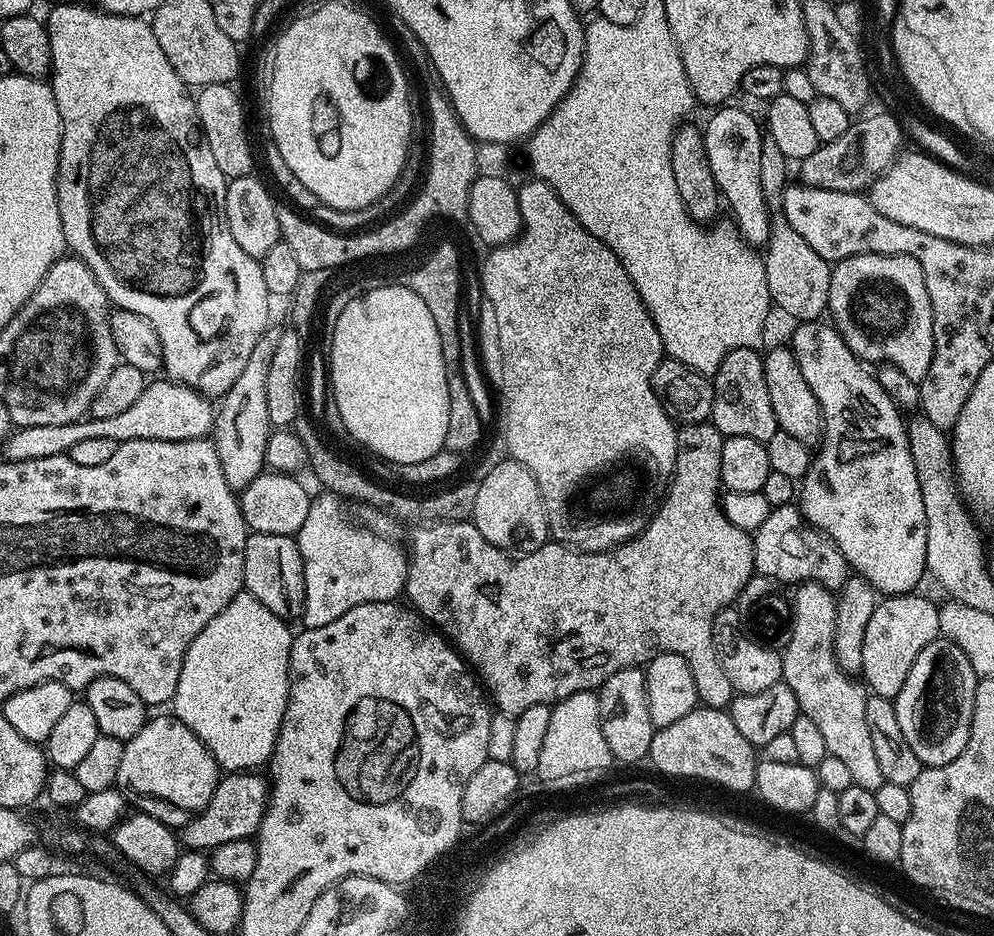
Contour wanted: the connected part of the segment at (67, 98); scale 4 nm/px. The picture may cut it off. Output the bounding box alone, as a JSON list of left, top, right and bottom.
[46,4,266,398]

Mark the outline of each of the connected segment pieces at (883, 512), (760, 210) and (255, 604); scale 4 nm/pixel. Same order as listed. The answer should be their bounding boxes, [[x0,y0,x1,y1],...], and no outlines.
[[790,320,926,596],[703,106,773,246],[170,590,294,773]]

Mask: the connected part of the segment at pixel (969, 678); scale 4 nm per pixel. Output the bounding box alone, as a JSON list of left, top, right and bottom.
[894,638,978,768]

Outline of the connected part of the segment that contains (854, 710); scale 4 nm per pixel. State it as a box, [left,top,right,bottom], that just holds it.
[780,582,885,792]

